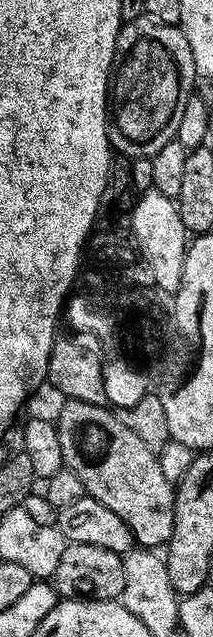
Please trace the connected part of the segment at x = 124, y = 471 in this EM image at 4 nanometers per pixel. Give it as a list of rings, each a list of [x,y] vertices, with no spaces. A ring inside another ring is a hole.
[[[70,399],[62,402],[63,410],[57,416],[59,438],[61,439],[61,455],[66,468],[71,469],[85,483],[87,496],[105,503],[109,511],[121,515],[135,536],[136,542],[143,547],[163,547],[173,535],[173,515],[175,514],[176,486],[165,479],[161,472],[161,463],[156,450],[145,447],[133,431],[129,431],[126,420],[115,413],[110,413],[107,405],[81,403]]]

